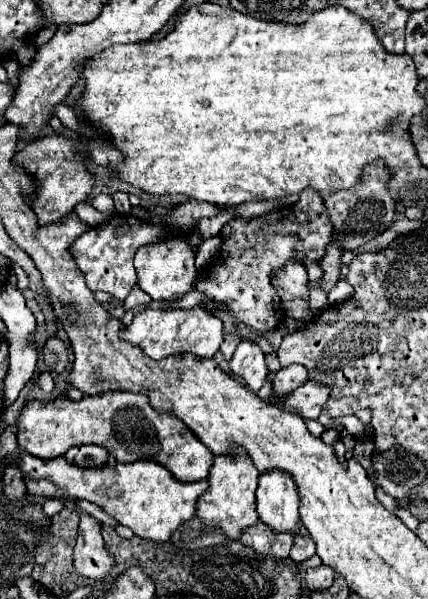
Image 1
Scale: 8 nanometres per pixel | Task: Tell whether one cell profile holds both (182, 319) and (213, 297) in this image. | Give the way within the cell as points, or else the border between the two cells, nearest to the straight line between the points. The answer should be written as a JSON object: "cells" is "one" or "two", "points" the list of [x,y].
{"cells":"two","points":[[198,307],[203,307],[205,310],[207,310],[207,312],[213,313],[217,318],[220,318],[224,326],[224,333]]}

